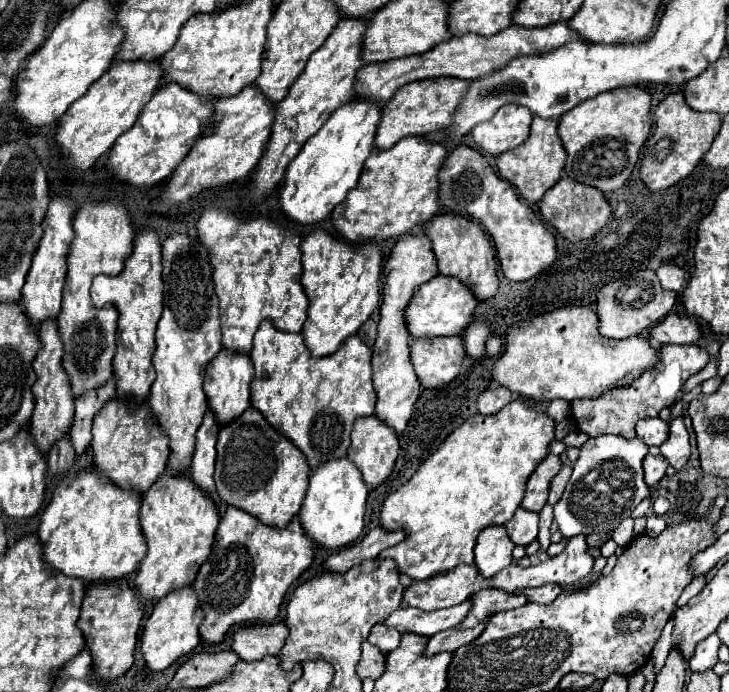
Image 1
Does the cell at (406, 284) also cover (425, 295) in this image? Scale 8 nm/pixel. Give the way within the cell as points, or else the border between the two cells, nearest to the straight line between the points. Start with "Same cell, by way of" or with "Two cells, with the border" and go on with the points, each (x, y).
Two cells, with the border (409, 331), (406, 320), (404, 320), (404, 314), (409, 303), (411, 303), (415, 291), (423, 283), (427, 283), (427, 281), (430, 281), (438, 274)

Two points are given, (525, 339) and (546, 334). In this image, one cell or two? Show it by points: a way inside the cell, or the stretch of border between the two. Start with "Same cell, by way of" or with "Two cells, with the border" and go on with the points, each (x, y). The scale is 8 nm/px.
Same cell, by way of (536, 339)

